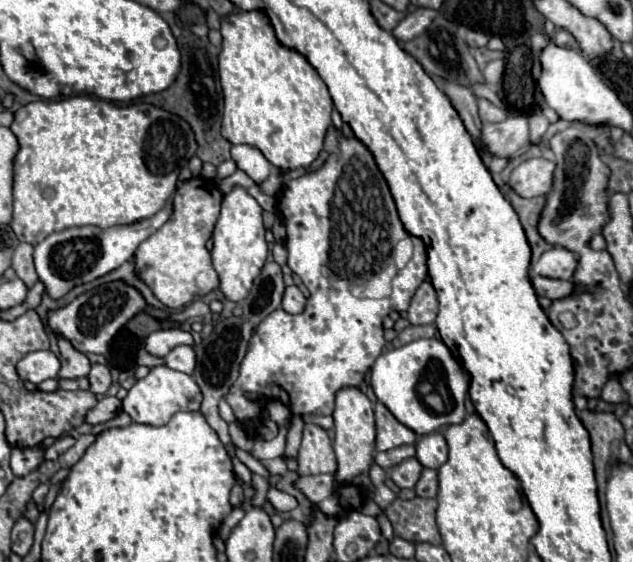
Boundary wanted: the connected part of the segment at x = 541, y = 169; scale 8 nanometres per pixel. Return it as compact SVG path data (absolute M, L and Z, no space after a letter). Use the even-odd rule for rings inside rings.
M545 157L527 159L513 169L509 177L509 185L521 197L547 195L553 187L553 171L555 171L555 163Z

